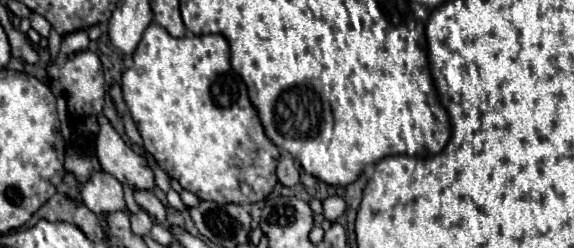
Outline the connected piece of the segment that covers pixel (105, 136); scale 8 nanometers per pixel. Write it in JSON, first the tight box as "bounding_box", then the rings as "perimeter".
{"bounding_box":[96,116,154,192],"perimeter":[[[98,116],[100,122],[100,134],[96,138],[96,156],[100,160],[100,166],[104,172],[112,174],[122,184],[130,186],[132,192],[136,190],[154,190],[154,174],[148,168],[146,160],[136,154],[118,132],[110,126],[110,122],[104,116]]]}

